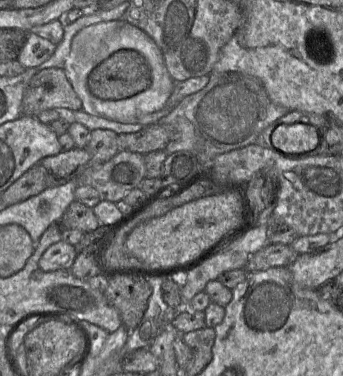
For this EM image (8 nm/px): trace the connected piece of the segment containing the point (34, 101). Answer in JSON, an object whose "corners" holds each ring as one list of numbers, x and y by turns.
{"corners":[[61,68,38,71,28,83,23,99,22,114,37,116,41,111,56,109,67,116,82,110,82,102]]}

